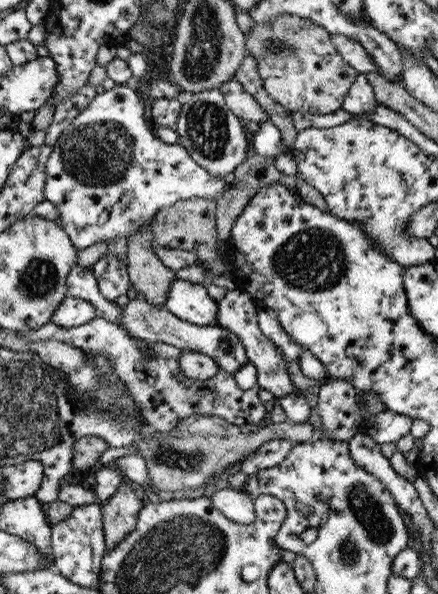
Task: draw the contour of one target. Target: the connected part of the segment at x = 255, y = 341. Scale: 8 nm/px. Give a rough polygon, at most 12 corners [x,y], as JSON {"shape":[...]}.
{"shape":[[228,290],[217,301],[215,325],[239,338],[256,368],[256,383],[274,398],[316,393],[292,386],[279,348],[257,327],[258,303]]}

